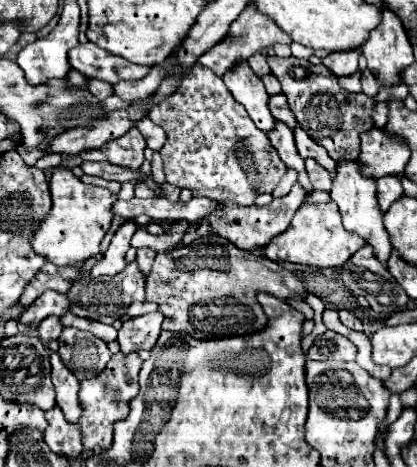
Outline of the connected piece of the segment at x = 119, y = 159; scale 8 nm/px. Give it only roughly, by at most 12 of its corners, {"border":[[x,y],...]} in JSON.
{"border":[[138,129],[104,147],[82,151],[84,161],[140,169],[146,143]]}

